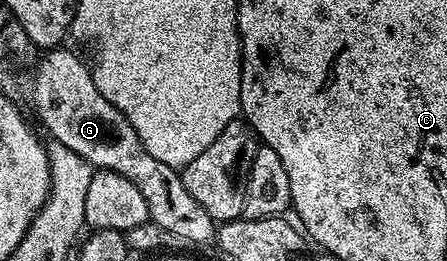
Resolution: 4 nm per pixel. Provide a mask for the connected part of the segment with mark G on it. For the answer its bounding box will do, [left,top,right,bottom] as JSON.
[31,49,217,243]

